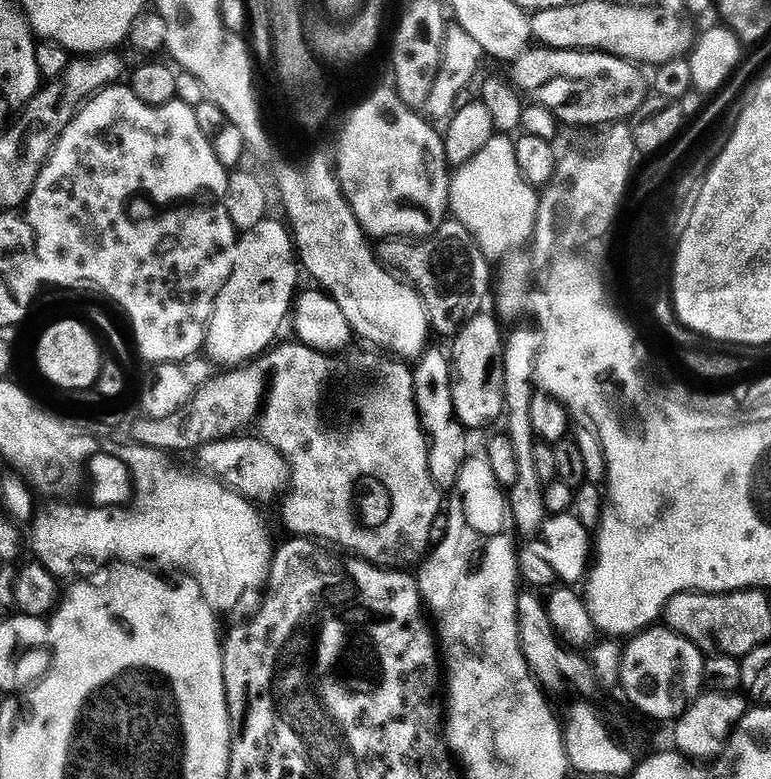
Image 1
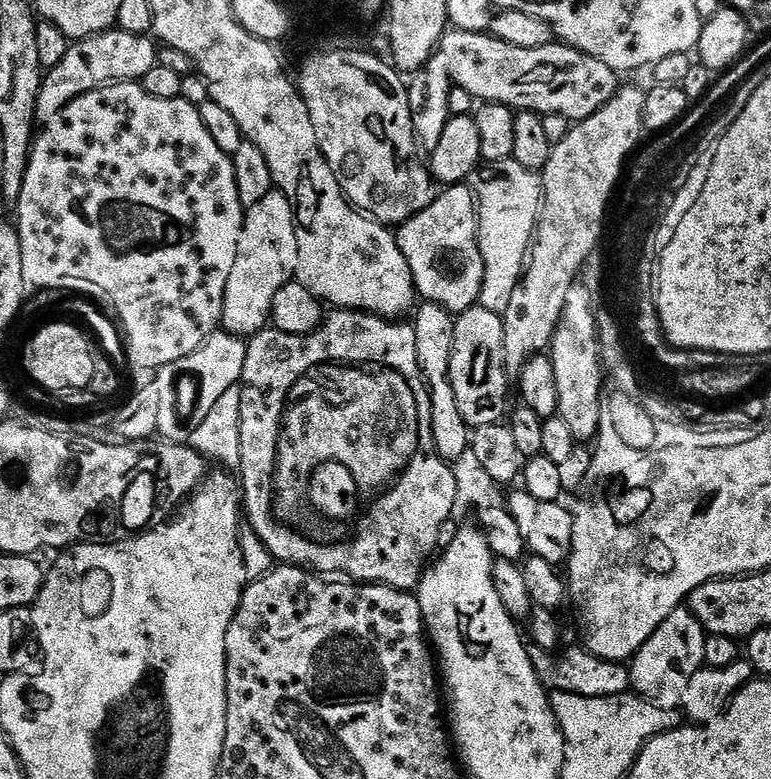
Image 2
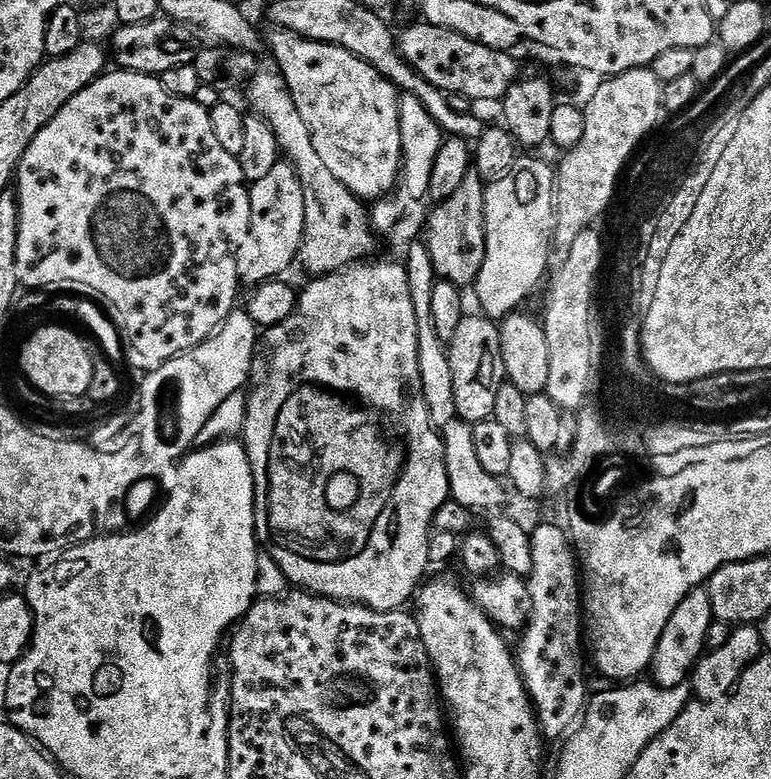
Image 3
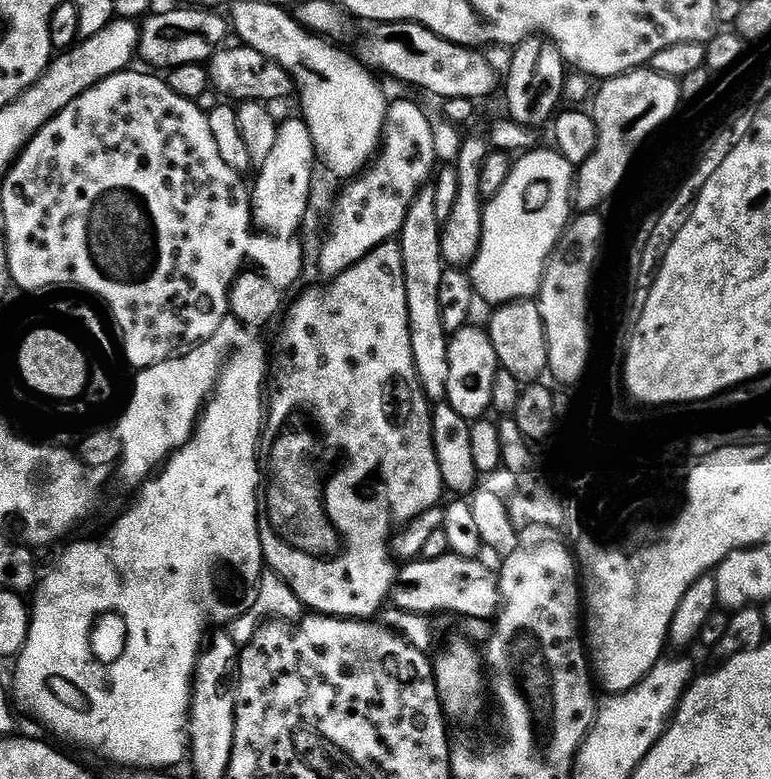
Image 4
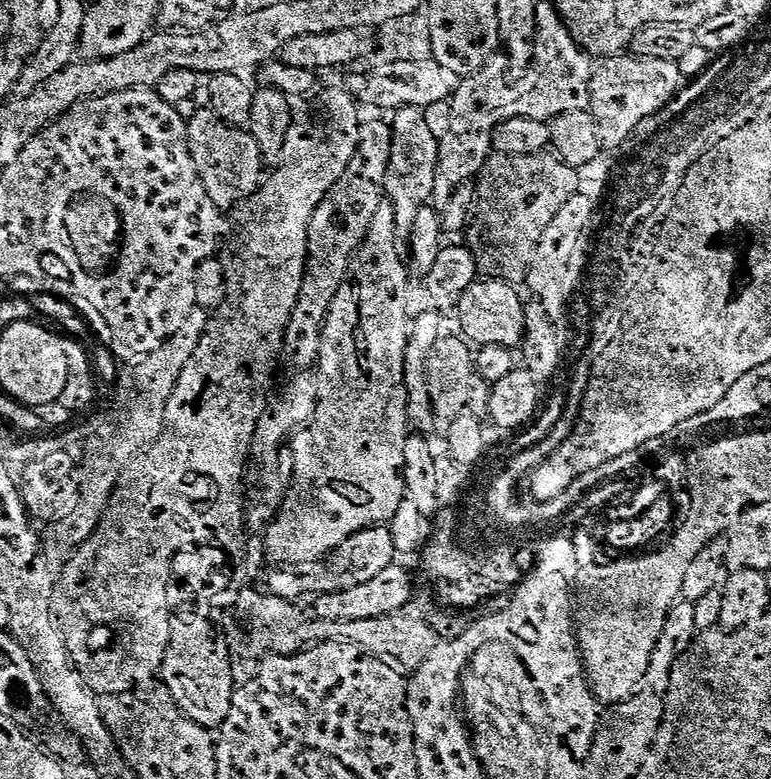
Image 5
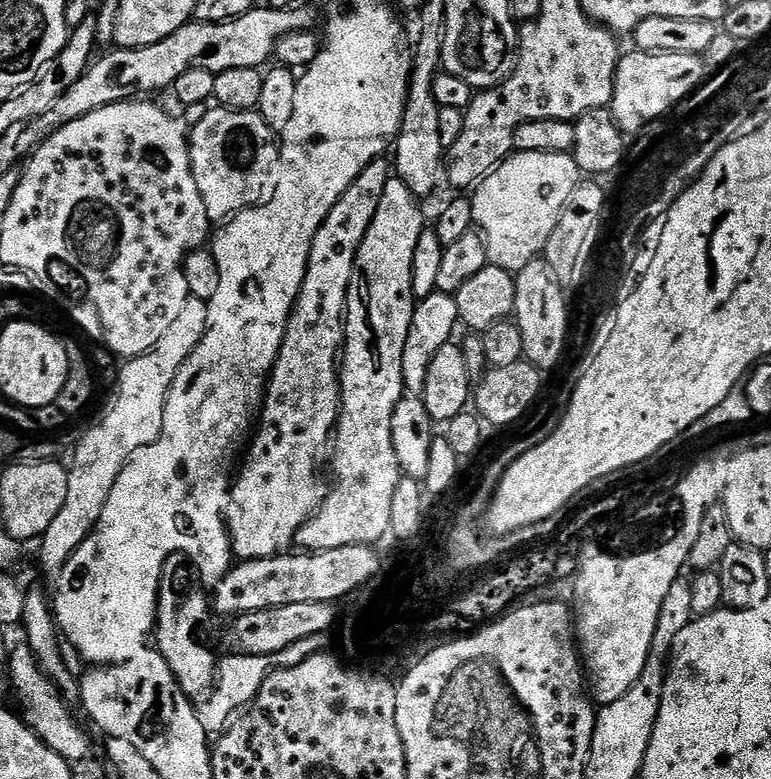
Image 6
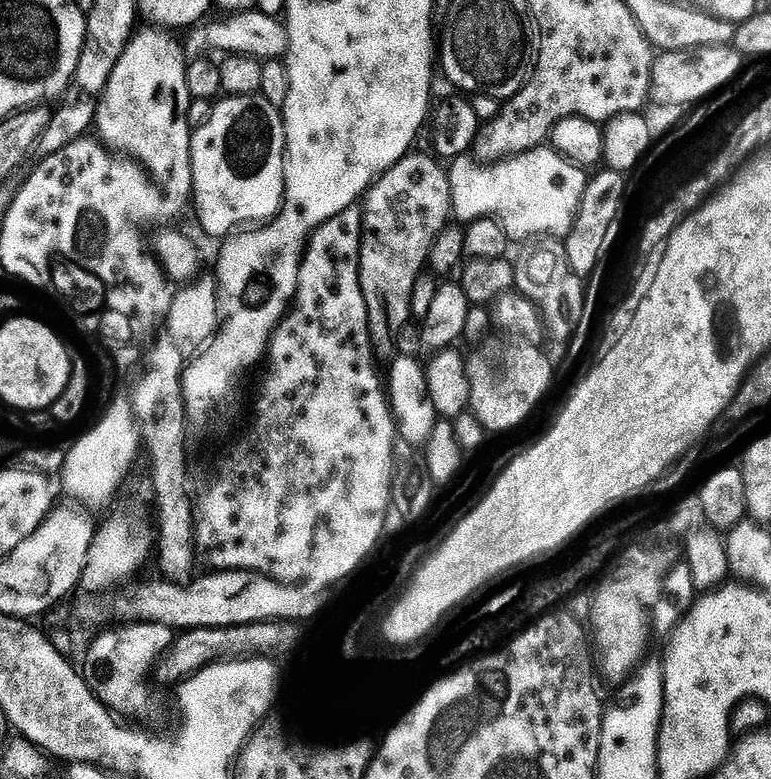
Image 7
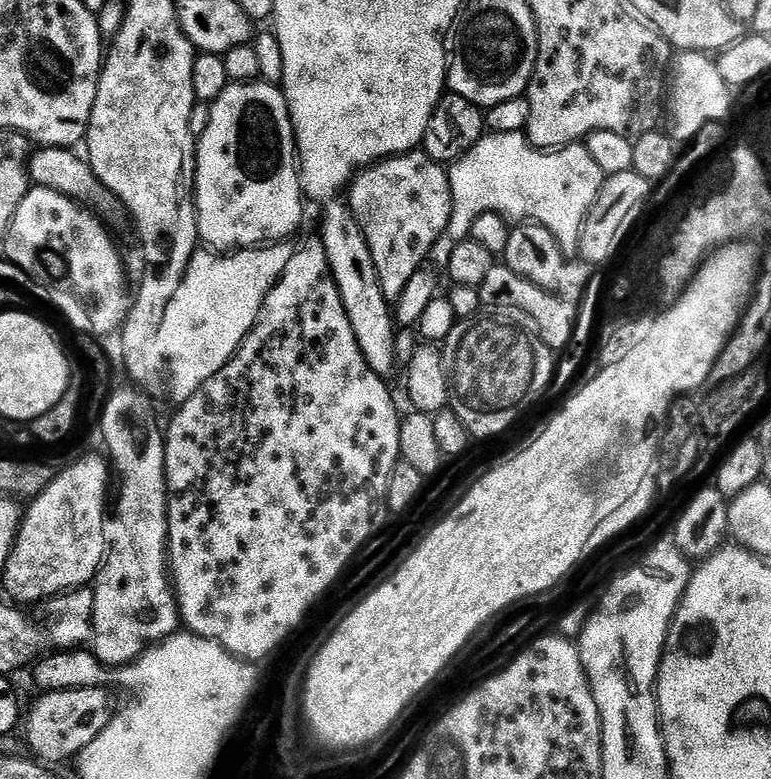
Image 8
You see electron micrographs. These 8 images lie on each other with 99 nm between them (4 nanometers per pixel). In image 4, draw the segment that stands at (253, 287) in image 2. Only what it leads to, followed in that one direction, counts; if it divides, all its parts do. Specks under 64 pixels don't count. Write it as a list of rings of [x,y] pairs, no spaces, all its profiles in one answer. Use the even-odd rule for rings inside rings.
[[[303,119],[288,120],[277,130],[277,141],[266,162],[256,172],[256,185],[250,188],[252,219],[261,233],[283,238],[295,237],[312,196],[312,163],[317,163],[316,147]]]

